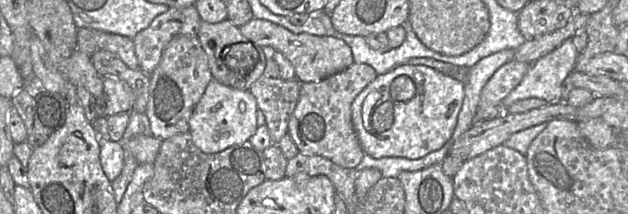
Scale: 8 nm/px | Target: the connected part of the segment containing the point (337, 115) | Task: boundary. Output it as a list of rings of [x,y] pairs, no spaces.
[[[353,63],[347,69],[317,82],[301,85],[297,105],[290,116],[287,133],[300,153],[323,156],[344,168],[356,168],[365,153],[351,119],[355,97],[377,77],[368,64]]]

